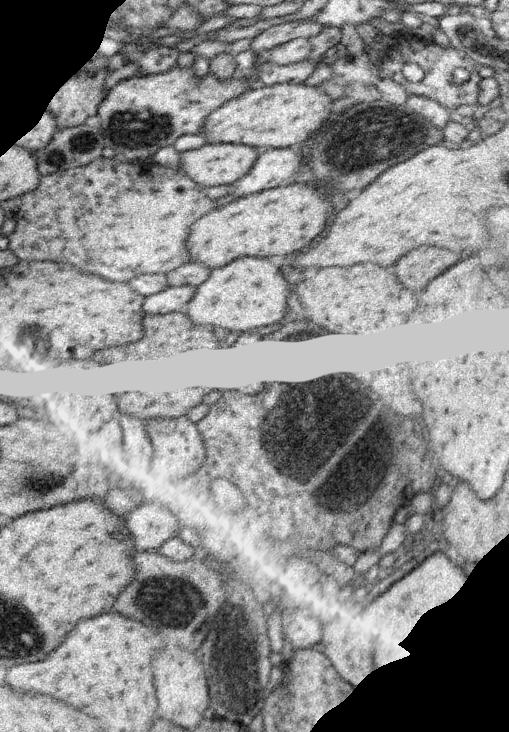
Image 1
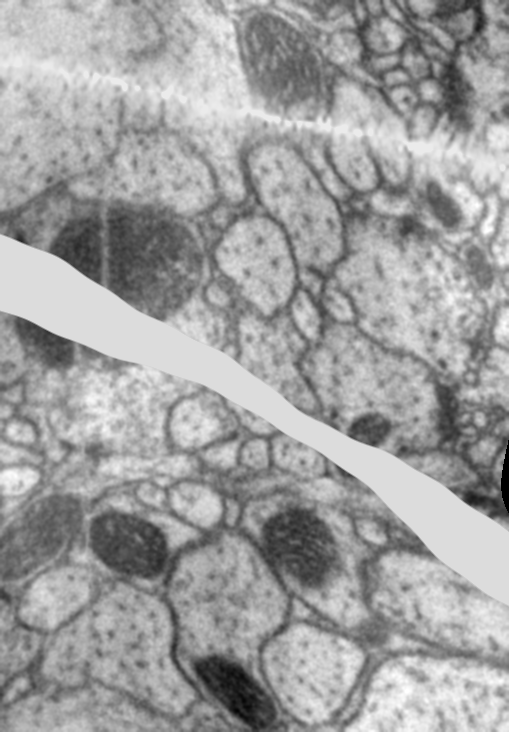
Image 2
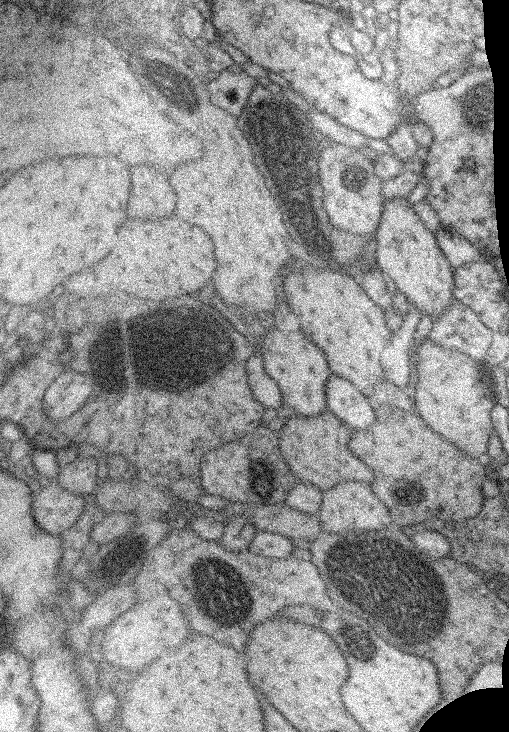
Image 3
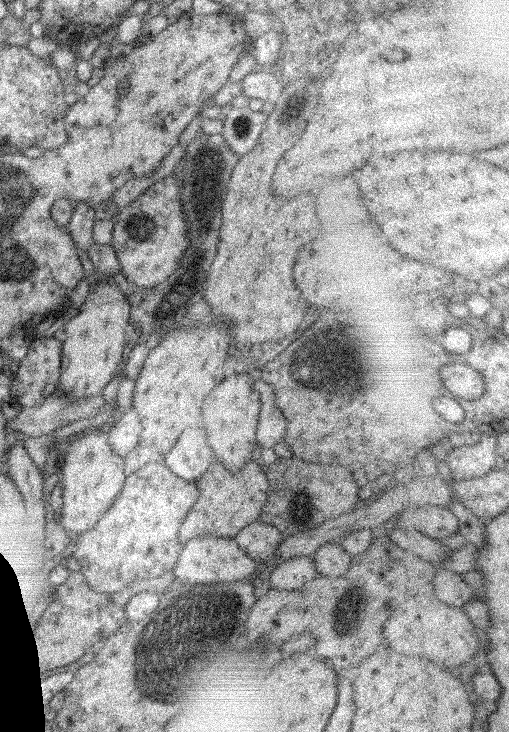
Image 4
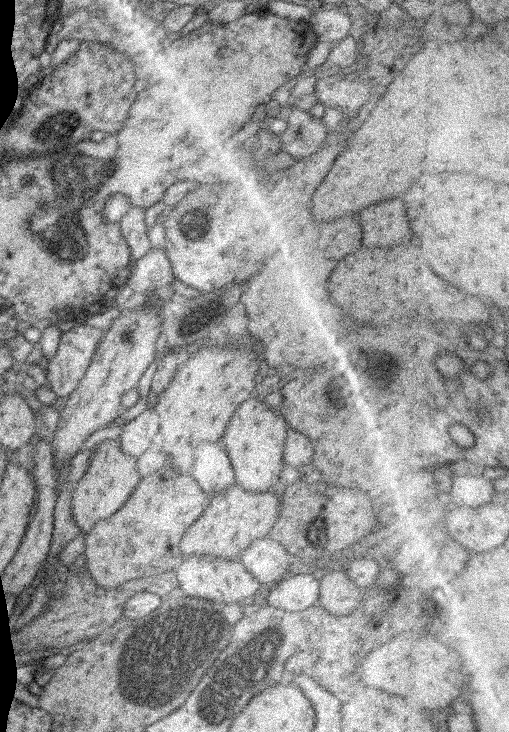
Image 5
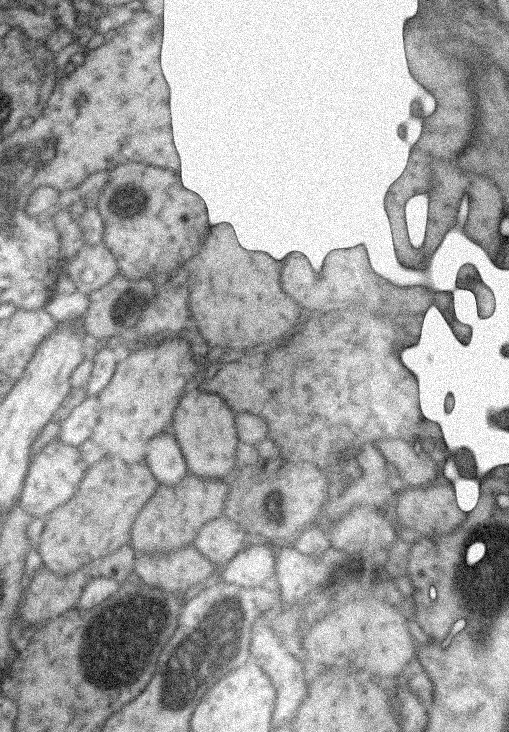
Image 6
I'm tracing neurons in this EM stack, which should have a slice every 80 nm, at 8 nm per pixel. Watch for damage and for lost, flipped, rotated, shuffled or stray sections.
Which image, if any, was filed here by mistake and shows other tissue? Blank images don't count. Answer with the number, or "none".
none

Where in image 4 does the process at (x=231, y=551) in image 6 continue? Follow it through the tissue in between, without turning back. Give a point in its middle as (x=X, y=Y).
(x=257, y=540)

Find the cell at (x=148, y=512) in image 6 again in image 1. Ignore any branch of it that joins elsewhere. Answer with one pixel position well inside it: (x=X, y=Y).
(x=172, y=346)

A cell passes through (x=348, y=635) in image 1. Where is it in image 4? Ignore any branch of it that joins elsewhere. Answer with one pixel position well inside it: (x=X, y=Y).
(x=490, y=497)

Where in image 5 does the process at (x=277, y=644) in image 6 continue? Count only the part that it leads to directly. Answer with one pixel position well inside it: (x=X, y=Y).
(x=327, y=707)

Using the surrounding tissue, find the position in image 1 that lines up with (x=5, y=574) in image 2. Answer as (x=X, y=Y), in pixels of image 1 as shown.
(x=229, y=700)

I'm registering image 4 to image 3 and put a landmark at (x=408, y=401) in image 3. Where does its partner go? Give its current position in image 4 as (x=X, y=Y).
(x=131, y=458)

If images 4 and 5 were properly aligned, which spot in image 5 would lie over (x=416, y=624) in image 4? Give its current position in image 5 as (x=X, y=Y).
(x=405, y=661)

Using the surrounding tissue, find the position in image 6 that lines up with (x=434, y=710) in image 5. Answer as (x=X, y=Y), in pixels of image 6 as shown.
(x=393, y=677)

